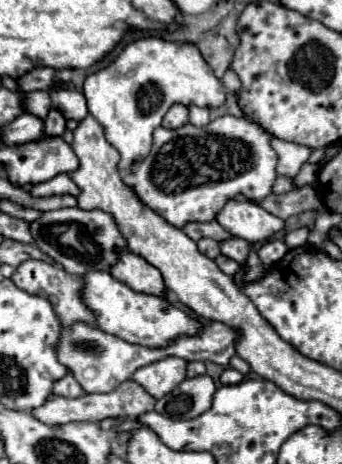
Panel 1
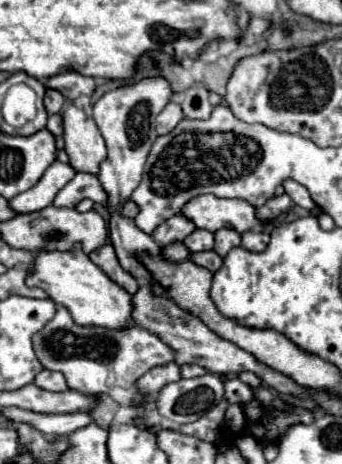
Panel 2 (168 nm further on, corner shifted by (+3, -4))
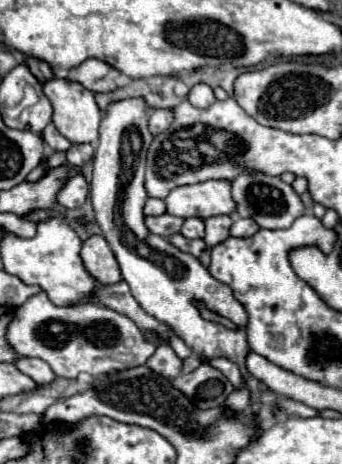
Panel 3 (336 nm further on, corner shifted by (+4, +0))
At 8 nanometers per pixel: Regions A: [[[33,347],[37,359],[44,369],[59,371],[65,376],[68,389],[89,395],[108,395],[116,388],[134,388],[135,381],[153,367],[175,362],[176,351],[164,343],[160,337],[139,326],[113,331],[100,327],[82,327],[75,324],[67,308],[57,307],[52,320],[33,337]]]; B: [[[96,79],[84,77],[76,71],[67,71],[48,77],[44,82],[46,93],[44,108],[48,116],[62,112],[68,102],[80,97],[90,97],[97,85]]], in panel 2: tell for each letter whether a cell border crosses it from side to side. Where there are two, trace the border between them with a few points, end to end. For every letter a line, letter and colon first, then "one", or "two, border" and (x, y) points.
A: one
B: two, border (46, 89), (56, 89), (67, 102)

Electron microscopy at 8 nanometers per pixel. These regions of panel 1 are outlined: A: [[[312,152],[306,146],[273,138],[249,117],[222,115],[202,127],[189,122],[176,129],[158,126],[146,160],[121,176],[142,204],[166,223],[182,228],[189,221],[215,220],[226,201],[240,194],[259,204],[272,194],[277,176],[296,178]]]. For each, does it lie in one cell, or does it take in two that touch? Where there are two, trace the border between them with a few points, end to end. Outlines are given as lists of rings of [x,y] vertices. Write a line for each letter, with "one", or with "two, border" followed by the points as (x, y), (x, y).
A: two, border (273, 138), (271, 143), (277, 155), (275, 168), (277, 175)

